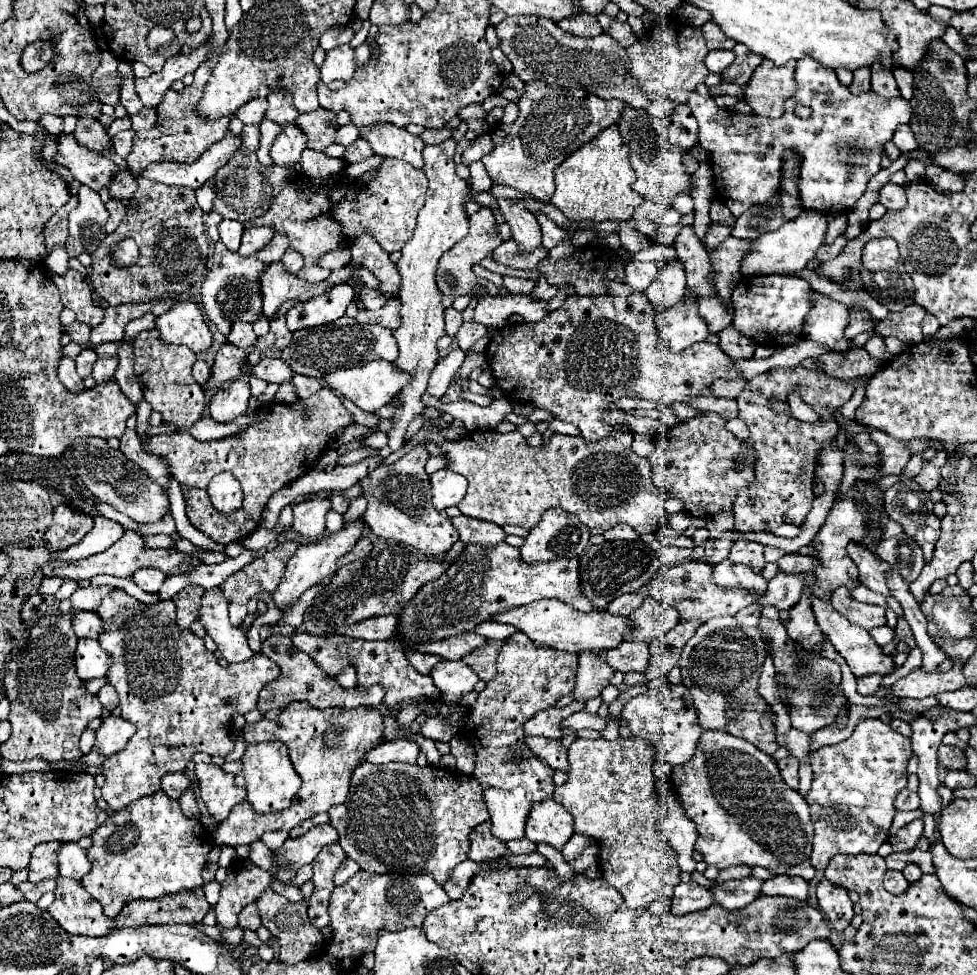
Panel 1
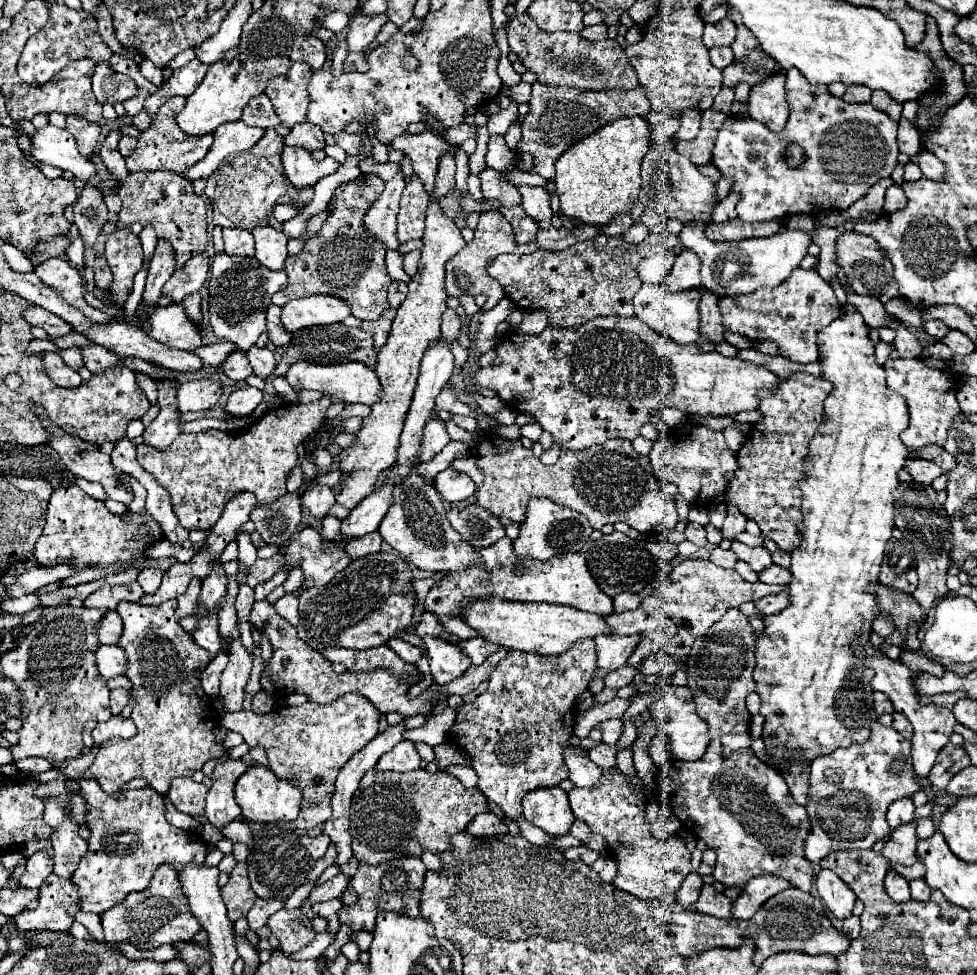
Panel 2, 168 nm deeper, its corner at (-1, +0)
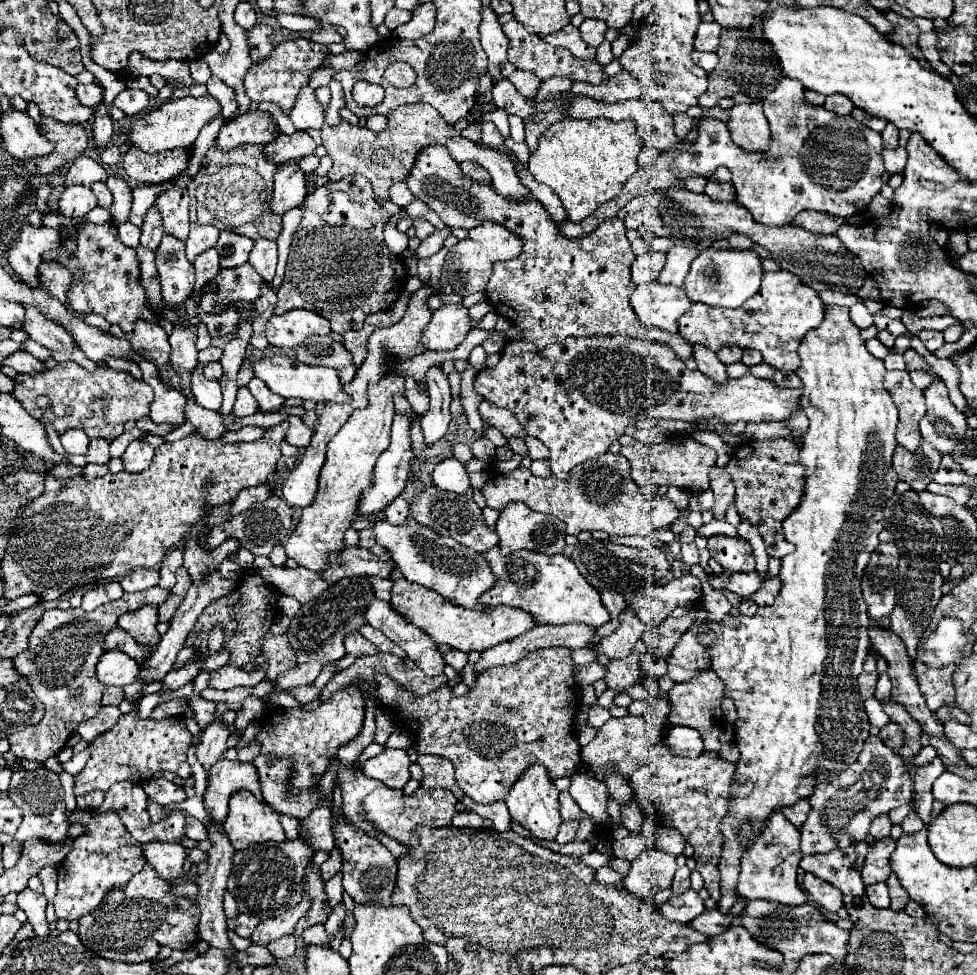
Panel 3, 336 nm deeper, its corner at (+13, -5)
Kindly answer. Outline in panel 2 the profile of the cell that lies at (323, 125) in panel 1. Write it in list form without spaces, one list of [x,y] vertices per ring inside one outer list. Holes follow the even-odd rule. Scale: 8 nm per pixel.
[[[299,123],[285,137],[285,145],[305,147],[307,151],[325,149],[325,135],[323,135],[323,131],[319,127],[311,125],[311,123]]]

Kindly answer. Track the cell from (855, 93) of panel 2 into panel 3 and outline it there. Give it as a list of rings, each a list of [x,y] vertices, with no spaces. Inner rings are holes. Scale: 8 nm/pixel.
[[[835,94],[835,96],[829,96],[823,104],[827,110],[839,114],[839,116],[847,116],[851,110],[853,110],[853,102],[849,102],[849,98],[845,98],[843,94]]]

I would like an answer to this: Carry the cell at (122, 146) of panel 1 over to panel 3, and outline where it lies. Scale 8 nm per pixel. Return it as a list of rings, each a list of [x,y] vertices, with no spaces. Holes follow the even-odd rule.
[[[107,146],[103,152],[101,152],[101,162],[103,164],[117,164],[121,160],[121,152],[117,146]]]

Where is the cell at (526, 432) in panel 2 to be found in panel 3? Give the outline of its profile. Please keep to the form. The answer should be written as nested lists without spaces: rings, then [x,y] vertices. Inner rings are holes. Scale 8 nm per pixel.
[[[525,436],[525,446],[527,446],[527,452],[533,460],[539,460],[539,458],[549,458],[549,450],[543,446],[541,440],[533,438],[533,436]]]

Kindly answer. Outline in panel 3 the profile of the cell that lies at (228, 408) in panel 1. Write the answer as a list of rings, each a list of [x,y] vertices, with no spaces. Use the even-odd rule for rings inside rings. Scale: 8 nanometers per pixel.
[[[247,386],[239,388],[239,394],[237,394],[237,400],[233,406],[233,414],[235,416],[251,416],[255,412],[257,412],[257,400],[253,398],[253,394],[249,392]]]

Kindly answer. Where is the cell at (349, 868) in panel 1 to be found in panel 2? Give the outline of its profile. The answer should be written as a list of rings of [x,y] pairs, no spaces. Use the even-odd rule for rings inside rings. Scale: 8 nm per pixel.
[[[339,873],[331,881],[325,881],[325,883],[317,885],[317,887],[313,887],[311,893],[309,893],[309,897],[307,897],[309,905],[315,905],[315,903],[321,903],[321,901],[329,901],[329,899],[341,897],[341,893],[347,887],[347,883],[349,883],[349,879],[343,873]]]

